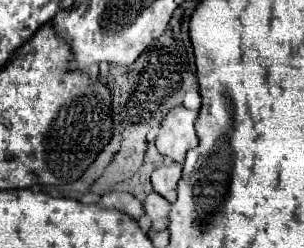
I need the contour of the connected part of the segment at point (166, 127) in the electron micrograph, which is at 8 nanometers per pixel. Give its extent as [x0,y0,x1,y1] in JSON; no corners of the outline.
[156,106,198,162]

